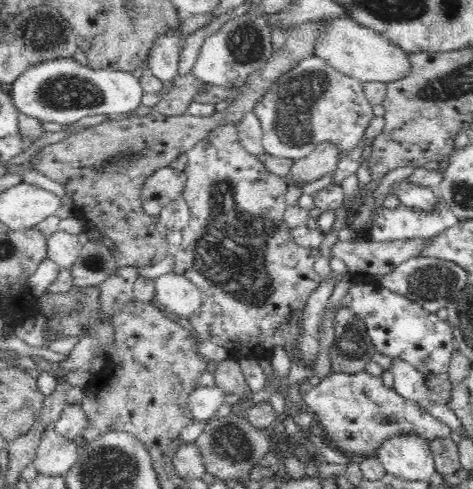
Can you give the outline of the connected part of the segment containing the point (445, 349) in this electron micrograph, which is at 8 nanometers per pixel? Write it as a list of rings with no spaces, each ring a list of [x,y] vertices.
[[[354,274],[351,280],[352,289],[346,294],[342,306],[349,307],[366,323],[368,336],[372,339],[376,351],[392,359],[402,358],[415,366],[426,378],[434,373],[447,374],[454,351],[457,350],[448,320],[441,320],[436,313],[427,311],[420,303],[414,303],[404,296],[381,288],[374,275]]]

